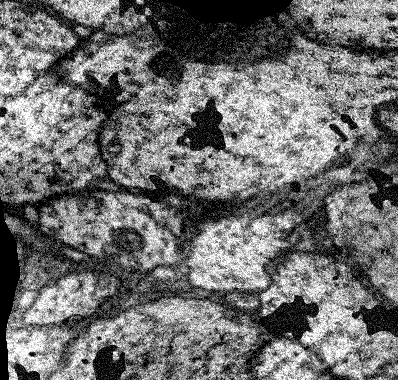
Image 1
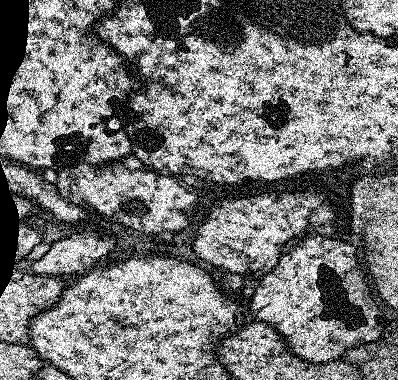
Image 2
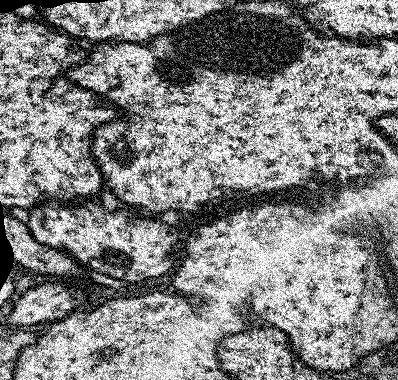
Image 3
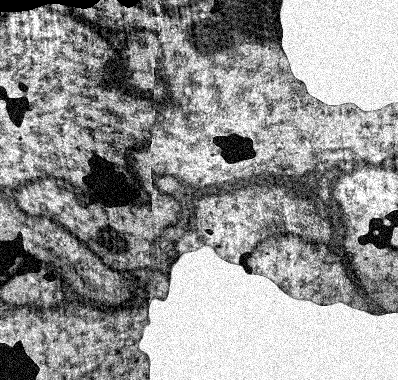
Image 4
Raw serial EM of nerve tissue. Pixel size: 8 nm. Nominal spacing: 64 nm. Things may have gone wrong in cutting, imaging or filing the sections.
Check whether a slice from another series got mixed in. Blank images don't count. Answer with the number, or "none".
none

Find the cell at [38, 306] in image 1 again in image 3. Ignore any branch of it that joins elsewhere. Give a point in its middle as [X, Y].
[46, 304]

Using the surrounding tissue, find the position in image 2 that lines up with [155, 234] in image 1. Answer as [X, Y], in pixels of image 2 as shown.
[159, 204]

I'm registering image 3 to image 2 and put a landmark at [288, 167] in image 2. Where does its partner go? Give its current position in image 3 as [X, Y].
[261, 180]

